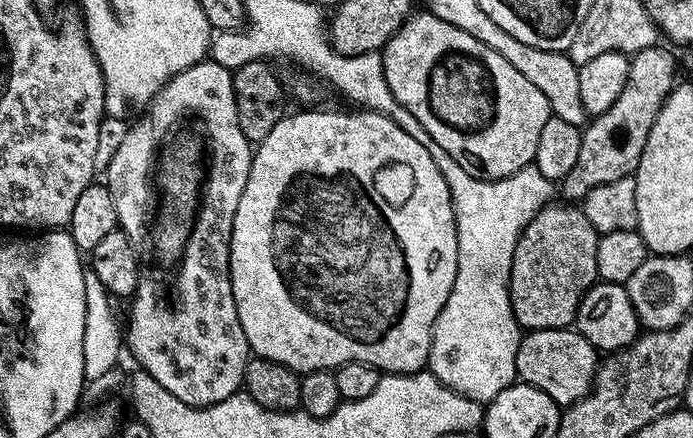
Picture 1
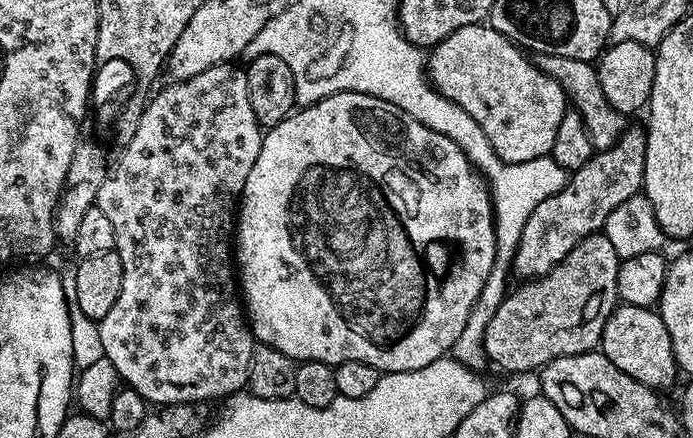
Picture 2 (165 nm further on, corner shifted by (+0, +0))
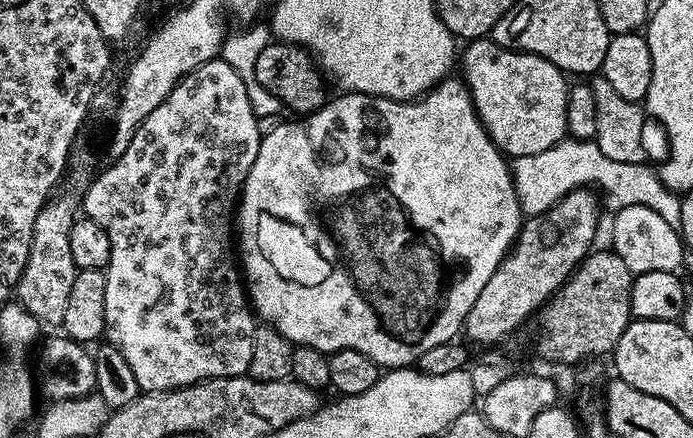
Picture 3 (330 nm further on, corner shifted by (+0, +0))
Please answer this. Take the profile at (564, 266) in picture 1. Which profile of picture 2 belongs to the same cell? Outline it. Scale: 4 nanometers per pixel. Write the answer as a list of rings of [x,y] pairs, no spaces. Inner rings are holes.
[[[599,231],[595,232],[593,236],[582,238],[582,242],[578,242],[578,246],[574,246],[574,250],[570,250],[570,254],[566,254],[566,258],[562,258],[562,262],[558,266],[554,266],[554,270],[550,270],[545,276],[537,276],[534,280],[517,283],[517,288],[514,289],[515,287],[513,287],[505,295],[503,302],[498,306],[498,310],[494,310],[494,318],[490,318],[490,326],[486,326],[484,349],[489,361],[493,365],[497,364],[504,372],[533,371],[532,373],[535,373],[537,370],[545,368],[554,358],[566,358],[566,354],[586,354],[587,352],[597,351],[600,347],[602,330],[618,303],[618,266],[620,261],[620,255],[616,253],[614,246],[610,246],[610,238],[606,238],[603,231]]]

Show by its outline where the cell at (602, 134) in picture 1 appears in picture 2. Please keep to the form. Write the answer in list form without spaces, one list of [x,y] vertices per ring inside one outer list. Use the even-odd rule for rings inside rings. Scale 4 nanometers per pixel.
[[[625,127],[614,146],[601,152],[593,151],[586,166],[569,175],[568,183],[562,190],[550,194],[546,202],[538,202],[538,206],[534,206],[534,214],[530,214],[530,218],[526,218],[526,226],[522,226],[522,238],[516,247],[511,271],[515,275],[517,272],[521,281],[526,281],[554,270],[554,266],[558,266],[562,258],[566,258],[578,242],[582,242],[582,238],[593,236],[603,229],[606,218],[610,218],[610,210],[622,206],[626,198],[641,195],[645,170],[645,129]]]

